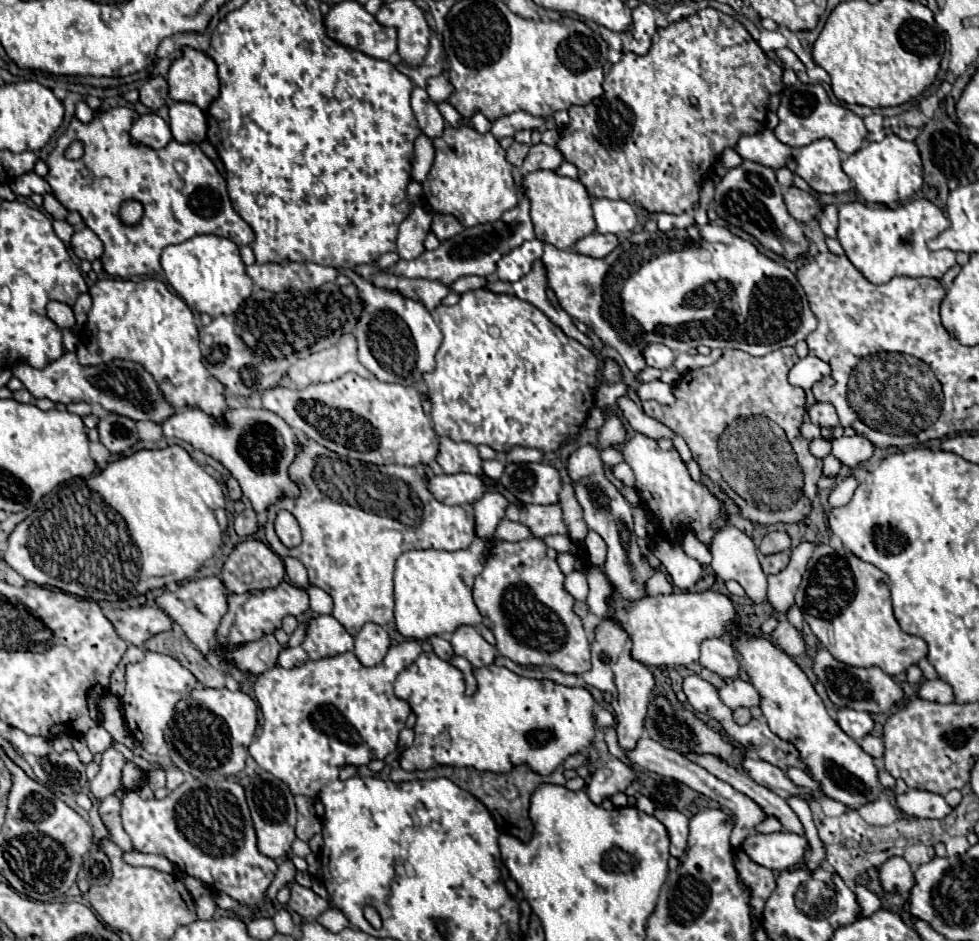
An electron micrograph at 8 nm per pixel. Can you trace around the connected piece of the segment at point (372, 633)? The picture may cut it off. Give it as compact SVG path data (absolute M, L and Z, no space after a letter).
M368 622L362 626L362 630L354 636L356 648L354 654L364 666L376 666L386 656L386 650L390 648L390 636L384 630L384 626Z

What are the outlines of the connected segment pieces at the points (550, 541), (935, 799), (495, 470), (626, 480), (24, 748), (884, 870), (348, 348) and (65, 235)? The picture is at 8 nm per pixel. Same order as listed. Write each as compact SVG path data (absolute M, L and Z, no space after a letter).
M560 534L558 536L546 536L544 542L546 542L546 546L554 548L556 552L568 552L568 538L564 538Z
M910 790L904 796L896 796L898 806L904 814L916 816L916 818L946 818L952 808L946 804L946 800L940 794L932 794L926 790Z
M486 460L484 464L482 464L482 468L484 468L484 472L490 476L490 478L494 478L494 480L498 480L500 478L500 474L502 474L502 470L504 470L504 462L502 460Z
M623 461L613 468L613 474L616 478L621 480L624 485L634 488L634 475L630 466Z
M12 728L12 732L10 732L10 742L22 754L34 754L34 756L40 756L42 758L42 756L46 756L46 754L52 752L50 740L44 740L40 736L24 734L22 730L16 730L16 728Z
M888 858L880 868L880 886L884 892L892 894L898 892L904 898L908 898L910 888L914 884L914 876L910 870L910 864L904 858Z
M352 334L342 336L342 340L326 350L310 354L304 360L298 360L290 368L290 378L298 388L316 382L330 382L346 372L356 372L362 378L372 378L372 374L360 364L356 352L356 338Z
M52 220L52 226L56 235L66 244L70 243L75 229L73 226L70 226L65 220Z

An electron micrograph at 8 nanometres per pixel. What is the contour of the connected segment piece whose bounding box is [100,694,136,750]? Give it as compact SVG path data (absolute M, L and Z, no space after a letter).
M104 694L104 696L100 698L100 716L102 716L102 726L110 732L110 736L112 736L116 742L126 744L130 750L136 746L136 742L132 740L132 736L130 736L128 730L126 730L118 696Z

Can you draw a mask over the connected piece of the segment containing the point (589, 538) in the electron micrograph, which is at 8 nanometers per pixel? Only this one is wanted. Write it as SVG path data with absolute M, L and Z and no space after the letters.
M588 530L588 534L586 534L584 552L586 552L586 556L588 556L588 560L592 564L602 566L602 562L606 558L606 544L604 544L604 540L594 530Z

